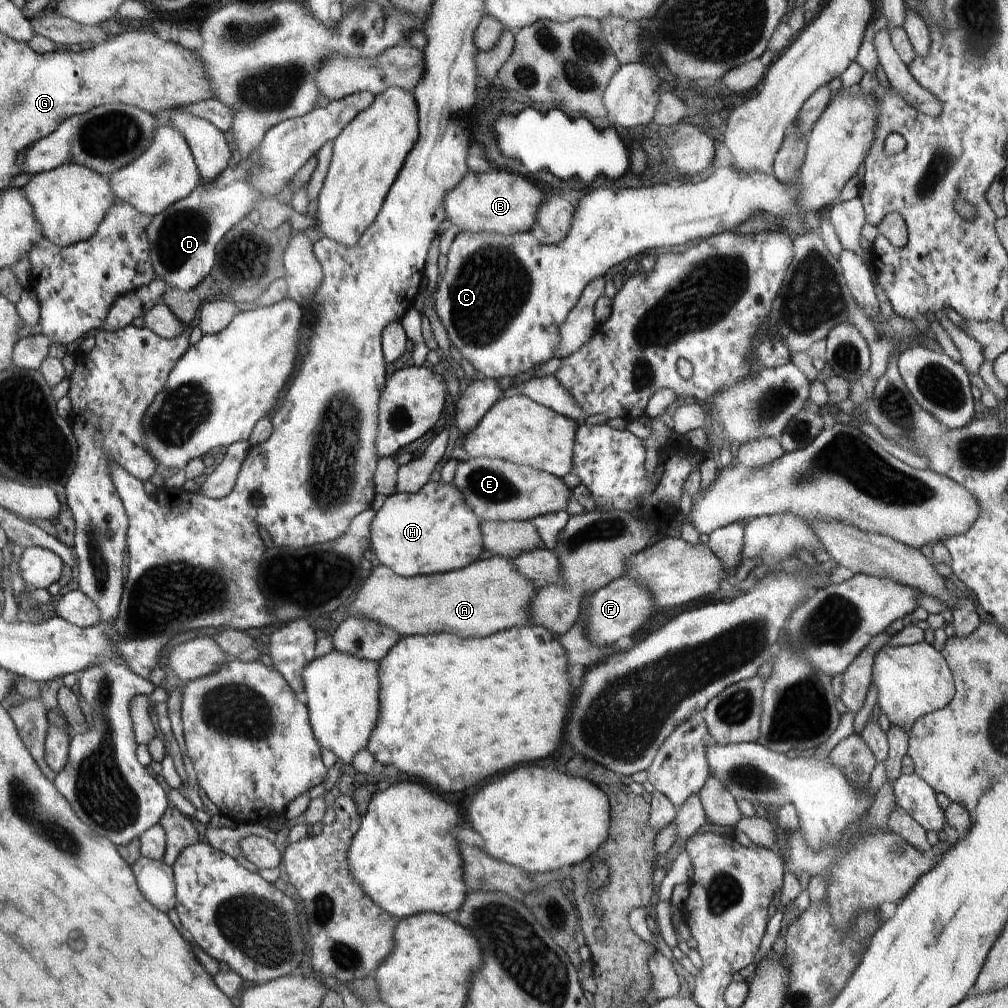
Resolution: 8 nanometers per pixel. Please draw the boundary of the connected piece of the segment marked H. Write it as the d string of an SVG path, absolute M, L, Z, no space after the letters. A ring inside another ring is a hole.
M428 481L418 492L396 492L385 498L370 523L376 564L391 568L401 577L463 569L477 561L485 549L481 520L467 507L462 492L452 482Z

